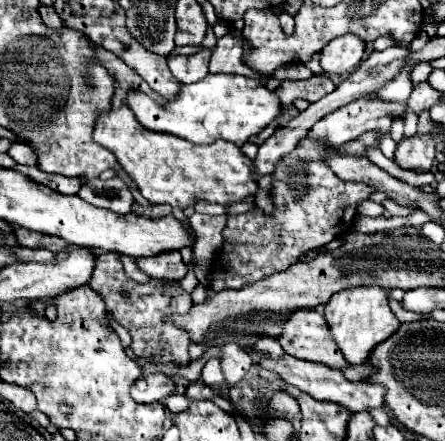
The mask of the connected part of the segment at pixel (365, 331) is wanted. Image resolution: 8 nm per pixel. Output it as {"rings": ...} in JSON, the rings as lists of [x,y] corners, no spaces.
{"rings":[[[378,285],[356,287],[336,293],[336,297],[330,297],[330,301],[324,305],[324,317],[330,325],[338,349],[350,363],[364,363],[370,351],[400,327],[400,321],[390,309],[388,291],[380,289]]]}

